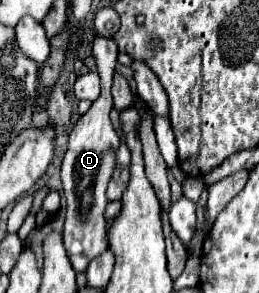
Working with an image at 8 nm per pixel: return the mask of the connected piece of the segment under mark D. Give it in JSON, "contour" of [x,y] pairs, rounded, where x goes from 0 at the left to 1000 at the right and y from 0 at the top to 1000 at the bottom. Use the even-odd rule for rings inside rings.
{"contour":[[[375,123],[359,143],[359,198],[375,212],[375,239],[390,259],[390,328],[359,348],[351,375],[305,403],[305,416],[282,430],[259,485],[259,519],[243,532],[236,560],[236,621],[243,621],[243,662],[251,662],[251,785],[243,785],[243,826],[274,887],[282,922],[328,928],[344,894],[375,881],[390,860],[413,853],[413,751],[398,737],[413,703],[413,621],[436,594],[444,567],[444,526],[467,491],[467,471],[436,444],[436,423],[421,410],[421,382],[436,369],[429,334],[429,280],[452,212],[452,150],[436,130]]]}

